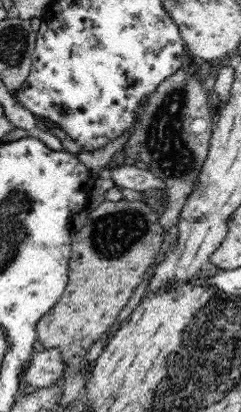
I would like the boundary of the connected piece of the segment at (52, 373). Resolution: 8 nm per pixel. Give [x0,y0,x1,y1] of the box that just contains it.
[21,348,65,389]

